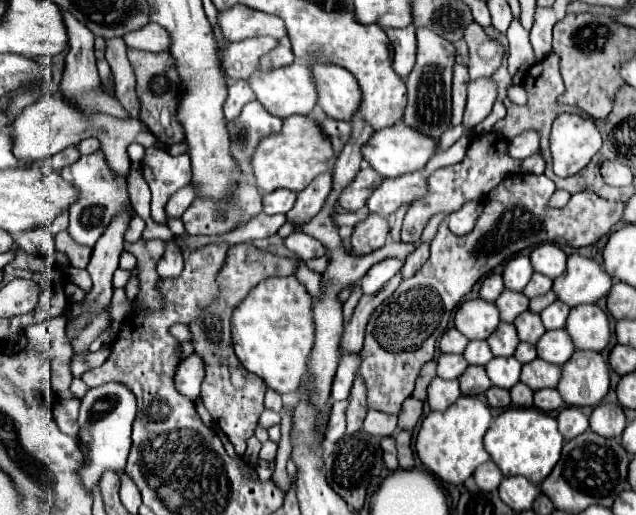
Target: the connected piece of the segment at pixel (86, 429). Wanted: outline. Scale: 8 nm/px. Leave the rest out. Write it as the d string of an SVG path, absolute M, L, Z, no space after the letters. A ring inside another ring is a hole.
M108 382L106 386L98 386L86 392L80 404L80 416L78 416L78 438L80 446L88 450L88 456L84 456L84 466L78 470L82 486L92 494L94 488L100 484L100 478L106 470L120 472L126 466L126 458L130 452L130 428L136 416L136 398L134 394L116 382Z

